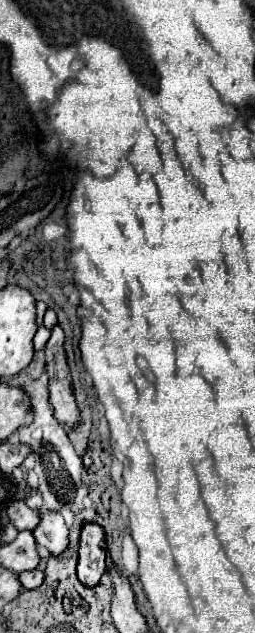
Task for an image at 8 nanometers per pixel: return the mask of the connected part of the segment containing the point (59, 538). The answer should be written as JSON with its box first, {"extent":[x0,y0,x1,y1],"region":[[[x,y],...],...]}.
{"extent":[32,513,70,555],"region":[[[42,513],[40,525],[32,533],[36,537],[36,543],[46,547],[52,555],[62,555],[62,551],[66,551],[66,547],[70,545],[68,527],[60,513]]]}

